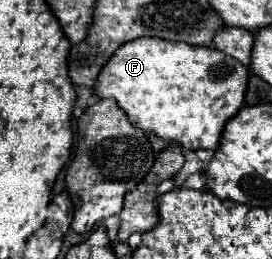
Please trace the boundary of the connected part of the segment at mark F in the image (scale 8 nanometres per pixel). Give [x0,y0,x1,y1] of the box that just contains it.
[94,36,248,150]

